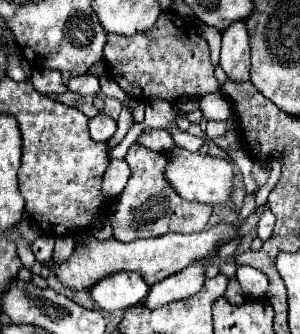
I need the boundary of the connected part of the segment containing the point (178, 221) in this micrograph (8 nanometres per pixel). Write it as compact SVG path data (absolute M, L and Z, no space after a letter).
M135 142L127 152L127 164L131 168L131 178L109 208L109 222L115 238L155 238L169 232L189 234L207 226L211 206L183 200L173 188L169 188L169 182L165 182L165 154L153 152Z

